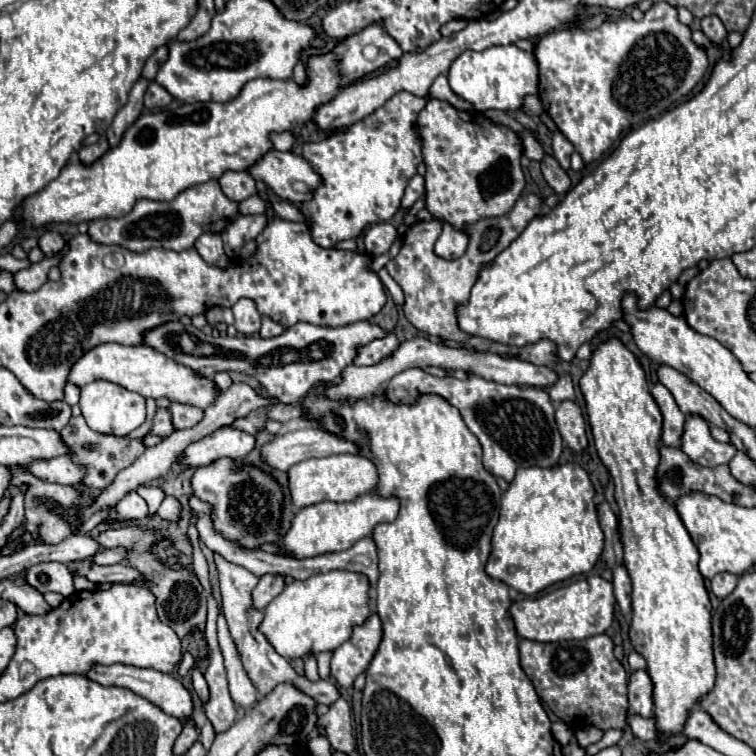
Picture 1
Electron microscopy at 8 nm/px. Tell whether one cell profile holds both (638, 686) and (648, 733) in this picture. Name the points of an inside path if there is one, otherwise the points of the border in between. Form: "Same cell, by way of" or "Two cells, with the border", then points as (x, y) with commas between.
Two cells, with the border (628, 711), (631, 711), (634, 715), (642, 716), (642, 719), (649, 719), (654, 717)

